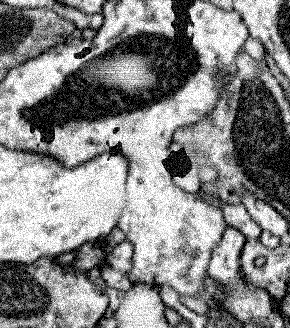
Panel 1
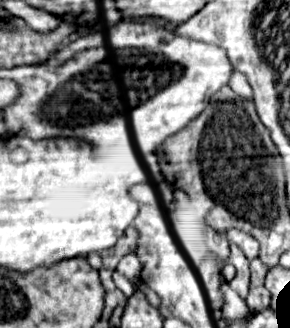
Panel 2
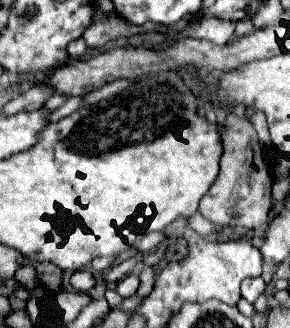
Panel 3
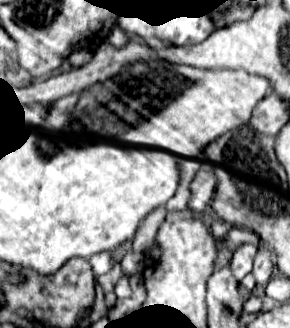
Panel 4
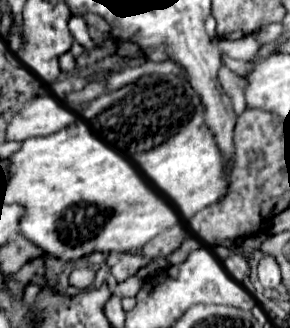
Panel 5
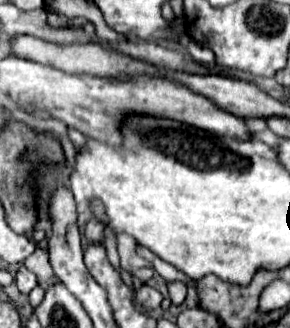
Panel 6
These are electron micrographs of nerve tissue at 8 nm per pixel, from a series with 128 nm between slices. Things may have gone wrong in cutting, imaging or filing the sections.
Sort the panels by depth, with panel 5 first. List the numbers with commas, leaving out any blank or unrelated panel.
5, 3, 6, 4, 2, 1

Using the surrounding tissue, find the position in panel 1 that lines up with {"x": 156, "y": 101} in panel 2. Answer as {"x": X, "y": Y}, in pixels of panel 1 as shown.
{"x": 187, "y": 89}

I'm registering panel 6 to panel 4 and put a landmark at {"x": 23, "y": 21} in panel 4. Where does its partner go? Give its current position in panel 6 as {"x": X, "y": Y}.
{"x": 272, "y": 16}

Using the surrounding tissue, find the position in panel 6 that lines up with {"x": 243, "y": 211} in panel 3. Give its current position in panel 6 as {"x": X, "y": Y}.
{"x": 37, "y": 217}

